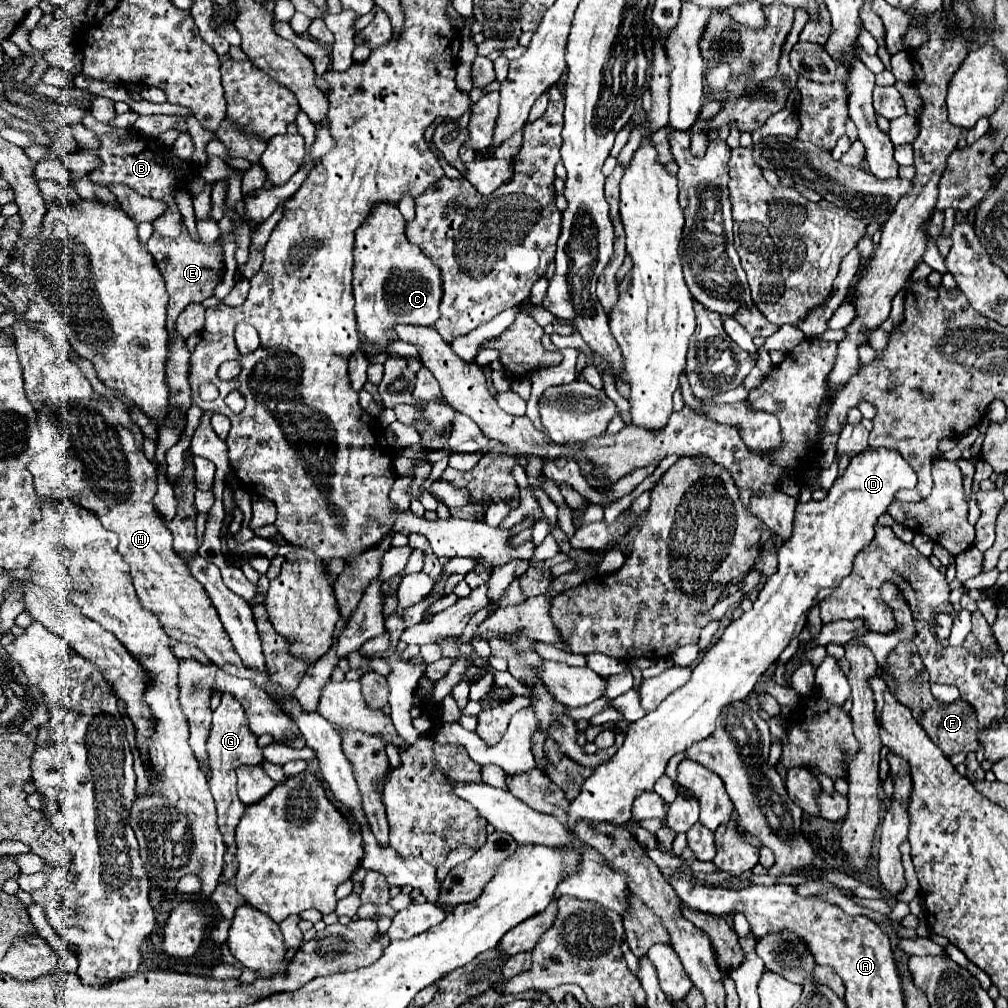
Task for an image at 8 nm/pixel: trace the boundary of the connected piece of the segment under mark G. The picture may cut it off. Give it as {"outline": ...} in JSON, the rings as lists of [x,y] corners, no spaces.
{"outline":[[[224,693],[222,695],[222,703],[214,709],[214,717],[212,717],[212,729],[210,729],[210,737],[208,737],[208,755],[210,755],[210,769],[212,769],[212,779],[210,779],[210,791],[212,797],[216,801],[216,809],[218,809],[218,827],[224,835],[224,843],[226,843],[226,855],[224,855],[224,873],[220,881],[230,881],[234,879],[236,873],[236,863],[234,863],[234,829],[240,821],[240,817],[244,815],[246,805],[240,803],[238,795],[236,795],[236,769],[240,765],[260,765],[262,763],[262,751],[258,747],[258,737],[250,731],[248,727],[248,715],[242,707],[242,703],[230,695]]]}

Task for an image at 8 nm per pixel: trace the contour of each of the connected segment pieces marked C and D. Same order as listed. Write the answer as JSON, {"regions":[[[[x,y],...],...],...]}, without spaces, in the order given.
{"regions":[[[[380,205],[356,231],[354,245],[354,297],[358,333],[364,335],[360,347],[368,357],[386,347],[388,333],[396,325],[434,325],[442,299],[440,273],[436,265],[406,239],[406,221],[392,205]]],[[[866,447],[862,453],[850,459],[848,467],[844,469],[842,475],[836,477],[832,489],[822,501],[808,501],[808,503],[798,501],[792,539],[782,543],[782,547],[778,549],[778,571],[764,583],[762,591],[758,593],[758,599],[754,601],[752,611],[744,613],[738,621],[732,621],[726,627],[718,643],[704,653],[702,661],[696,665],[686,685],[682,685],[672,695],[668,695],[644,719],[628,725],[628,729],[624,731],[626,733],[624,745],[616,751],[616,755],[608,763],[600,765],[592,773],[592,777],[586,779],[580,795],[570,803],[568,827],[574,827],[576,821],[580,819],[626,825],[626,821],[630,819],[634,797],[654,787],[656,779],[664,775],[666,763],[674,753],[684,751],[694,741],[700,741],[712,735],[716,717],[724,705],[750,695],[758,677],[780,657],[780,653],[788,647],[788,643],[800,635],[800,631],[804,629],[808,611],[816,607],[822,599],[826,599],[834,591],[834,587],[840,583],[840,579],[844,579],[844,575],[852,571],[854,555],[860,553],[874,539],[876,519],[886,513],[896,493],[900,489],[914,489],[914,487],[916,487],[916,473],[898,451],[892,451],[886,447],[878,447],[878,449]]]]}

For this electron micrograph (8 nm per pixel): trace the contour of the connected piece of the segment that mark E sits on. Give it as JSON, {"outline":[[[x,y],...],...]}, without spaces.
{"outline":[[[184,231],[180,239],[160,239],[160,235],[152,235],[150,241],[146,243],[148,253],[154,257],[158,271],[162,273],[169,292],[168,301],[168,331],[172,333],[176,329],[176,319],[178,315],[190,305],[190,303],[200,303],[208,299],[214,291],[214,287],[220,283],[220,269],[222,269],[222,255],[218,243],[214,247],[206,247],[202,241],[190,239],[190,235]]]}

